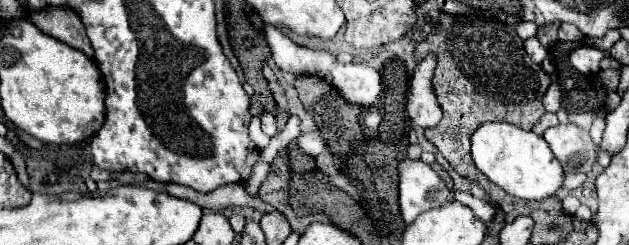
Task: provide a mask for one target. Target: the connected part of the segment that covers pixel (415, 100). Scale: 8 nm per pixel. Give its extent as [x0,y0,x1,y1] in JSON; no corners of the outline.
[406,54,442,128]

